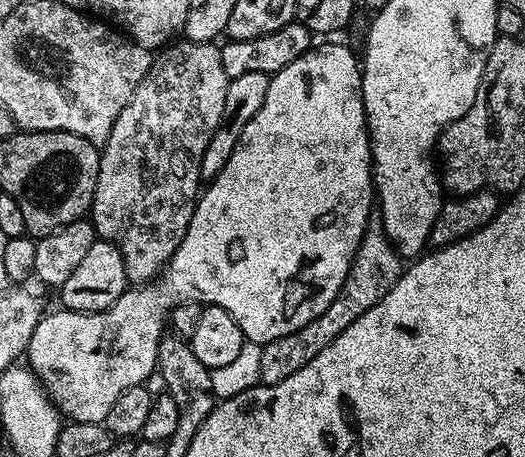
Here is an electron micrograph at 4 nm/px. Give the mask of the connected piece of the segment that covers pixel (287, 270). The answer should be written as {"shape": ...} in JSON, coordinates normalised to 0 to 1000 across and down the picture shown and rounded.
{"shape":[[[611,98],[587,107],[577,120],[570,120],[570,129],[562,129],[562,138],[547,138],[547,147],[539,147],[539,155],[518,162],[509,190],[509,208],[501,214],[501,234],[493,234],[493,243],[486,243],[486,260],[478,260],[478,269],[470,269],[470,278],[463,278],[463,295],[455,295],[455,313],[448,313],[448,330],[440,330],[440,348],[432,348],[432,365],[425,365],[425,374],[417,374],[417,383],[404,389],[389,407],[387,420],[375,433],[375,449],[368,457],[364,470],[364,488],[356,497],[356,514],[349,514],[349,532],[341,532],[341,540],[333,549],[333,558],[326,558],[326,567],[314,578],[314,586],[307,591],[307,604],[286,615],[282,624],[267,628],[240,630],[234,646],[227,646],[227,654],[219,654],[219,663],[211,663],[211,672],[204,672],[187,685],[152,685],[150,681],[135,681],[122,672],[110,674],[110,685],[88,683],[80,691],[78,705],[70,711],[67,733],[59,733],[59,751],[51,766],[53,805],[61,807],[65,821],[70,823],[78,838],[78,849],[91,862],[95,875],[109,888],[109,902],[118,915],[131,921],[149,921],[150,926],[181,926],[194,928],[204,917],[204,906],[211,902],[211,882],[219,882],[219,873],[227,873],[227,864],[234,864],[234,856],[242,856],[259,842],[274,842],[282,823],[295,814],[299,805],[299,761],[307,748],[310,716],[318,707],[318,681],[328,678],[331,667],[343,667],[347,659],[373,659],[385,670],[408,667],[410,672],[425,672],[425,681],[432,681],[432,689],[440,689],[440,698],[448,698],[448,707],[455,707],[455,724],[463,724],[469,746],[484,746],[490,755],[507,755],[524,742],[539,742],[539,733],[554,733],[554,724],[570,724],[570,716],[585,716],[585,707],[592,707],[608,689],[615,689],[615,681],[623,681],[623,672],[630,672],[630,663],[650,641],[653,619],[665,600],[669,575],[676,567],[680,545],[688,536],[688,527],[695,521],[695,503],[703,499],[707,468],[714,457],[714,416],[710,409],[710,341],[703,328],[703,276],[695,263],[695,228],[691,225],[691,199],[688,197],[688,133],[663,107],[657,98]]]}

